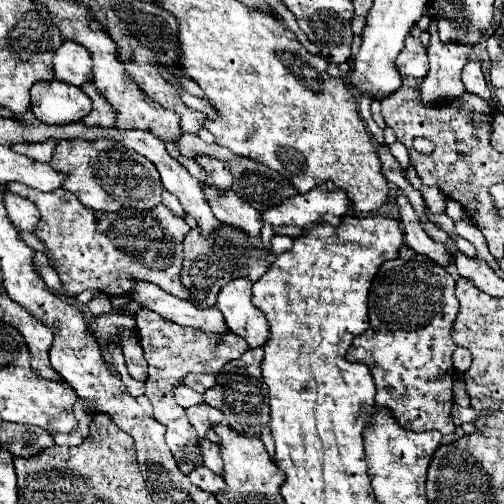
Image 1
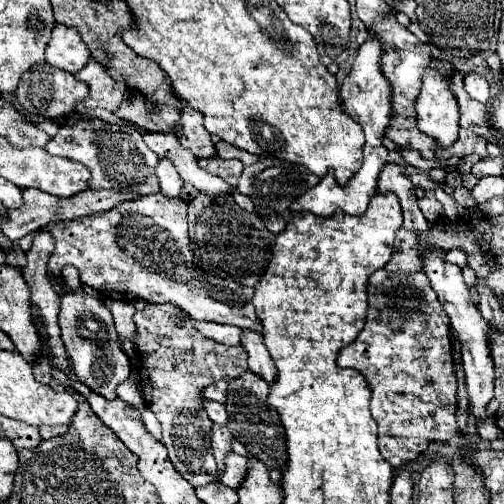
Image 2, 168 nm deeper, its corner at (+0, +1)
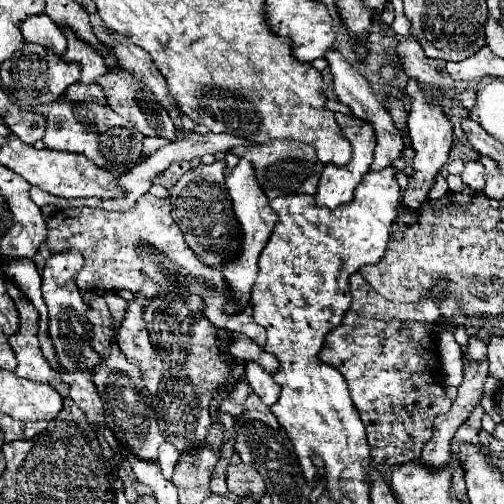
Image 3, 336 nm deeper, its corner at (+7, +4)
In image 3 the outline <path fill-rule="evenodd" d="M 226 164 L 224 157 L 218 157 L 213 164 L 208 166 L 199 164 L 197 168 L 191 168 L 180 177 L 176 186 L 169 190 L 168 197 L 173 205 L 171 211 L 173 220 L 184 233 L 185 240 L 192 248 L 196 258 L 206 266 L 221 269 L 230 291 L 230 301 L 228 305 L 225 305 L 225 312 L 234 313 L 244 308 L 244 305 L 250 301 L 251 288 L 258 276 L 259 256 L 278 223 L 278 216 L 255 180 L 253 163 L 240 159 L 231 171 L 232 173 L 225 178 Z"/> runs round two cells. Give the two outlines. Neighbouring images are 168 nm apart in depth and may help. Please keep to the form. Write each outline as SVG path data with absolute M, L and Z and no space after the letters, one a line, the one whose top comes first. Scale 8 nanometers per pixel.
M218 157L213 164L199 164L197 168L191 168L180 177L168 195L173 205L171 215L184 233L188 246L202 264L216 269L237 258L243 243L240 222L236 219L226 187L226 164L224 157Z
M240 159L231 172L225 178L225 182L233 204L234 214L238 222L240 222L243 243L240 255L221 268L222 275L230 291L230 301L228 305L225 305L225 312L228 313L237 312L244 308L245 304L249 303L251 288L258 276L259 256L268 243L276 223L278 223L277 214L275 214L270 206L270 201L266 198L264 191L260 189L260 185L255 180L253 163Z

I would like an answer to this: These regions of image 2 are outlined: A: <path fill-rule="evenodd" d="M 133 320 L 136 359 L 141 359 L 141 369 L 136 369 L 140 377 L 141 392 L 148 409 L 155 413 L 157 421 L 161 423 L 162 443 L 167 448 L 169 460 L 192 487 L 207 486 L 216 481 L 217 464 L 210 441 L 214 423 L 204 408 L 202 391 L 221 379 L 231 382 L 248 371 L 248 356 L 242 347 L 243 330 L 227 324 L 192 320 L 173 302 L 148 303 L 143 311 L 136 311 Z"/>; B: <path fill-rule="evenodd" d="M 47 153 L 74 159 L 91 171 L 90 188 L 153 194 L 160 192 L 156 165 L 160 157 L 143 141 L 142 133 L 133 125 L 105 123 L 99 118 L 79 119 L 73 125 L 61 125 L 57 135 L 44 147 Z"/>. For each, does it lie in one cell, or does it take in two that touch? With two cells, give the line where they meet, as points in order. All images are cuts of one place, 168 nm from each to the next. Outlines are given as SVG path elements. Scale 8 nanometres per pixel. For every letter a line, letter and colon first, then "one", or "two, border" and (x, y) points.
A: two, border (193, 320), (193, 325), (202, 334), (213, 338), (217, 342), (232, 346), (241, 345)
B: one

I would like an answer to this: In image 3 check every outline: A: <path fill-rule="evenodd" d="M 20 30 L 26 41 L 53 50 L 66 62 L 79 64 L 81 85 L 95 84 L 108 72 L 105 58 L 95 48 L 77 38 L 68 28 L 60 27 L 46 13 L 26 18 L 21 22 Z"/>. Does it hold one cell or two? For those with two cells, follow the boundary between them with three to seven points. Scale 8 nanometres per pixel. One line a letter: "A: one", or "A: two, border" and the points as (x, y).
A: two, border (63, 28), (63, 34), (66, 38), (66, 49), (63, 57)

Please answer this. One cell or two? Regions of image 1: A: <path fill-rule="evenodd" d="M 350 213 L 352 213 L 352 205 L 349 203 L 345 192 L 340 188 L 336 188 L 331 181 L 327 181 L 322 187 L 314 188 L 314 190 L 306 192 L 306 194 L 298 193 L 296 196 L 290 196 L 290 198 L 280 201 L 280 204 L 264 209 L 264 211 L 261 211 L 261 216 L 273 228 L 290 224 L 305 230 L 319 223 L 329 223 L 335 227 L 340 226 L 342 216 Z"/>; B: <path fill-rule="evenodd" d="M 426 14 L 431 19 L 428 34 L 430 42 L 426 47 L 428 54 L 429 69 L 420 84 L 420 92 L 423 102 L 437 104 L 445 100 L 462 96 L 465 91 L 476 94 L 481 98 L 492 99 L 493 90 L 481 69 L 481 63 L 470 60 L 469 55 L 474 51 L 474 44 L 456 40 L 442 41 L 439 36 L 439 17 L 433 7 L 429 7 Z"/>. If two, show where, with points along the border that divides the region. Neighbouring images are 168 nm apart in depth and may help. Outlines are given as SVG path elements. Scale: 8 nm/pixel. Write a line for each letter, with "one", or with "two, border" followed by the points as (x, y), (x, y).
A: one
B: two, border (470, 60), (462, 67), (461, 72), (461, 81), (465, 90)

